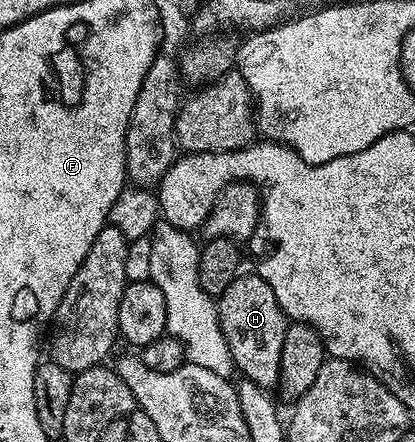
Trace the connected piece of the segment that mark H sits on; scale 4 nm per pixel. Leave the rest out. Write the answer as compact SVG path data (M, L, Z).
M256 274L245 275L235 277L231 286L227 286L227 290L223 290L217 300L219 326L223 330L223 338L227 338L236 371L261 388L273 390L278 387L277 379L281 369L279 358L283 354L287 317L275 298L275 290L267 286L263 277Z

